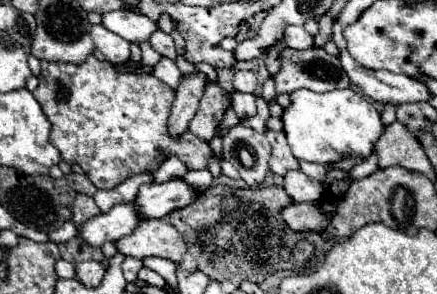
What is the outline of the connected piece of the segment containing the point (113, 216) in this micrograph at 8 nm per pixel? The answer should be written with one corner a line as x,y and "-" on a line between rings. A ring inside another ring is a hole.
135,201
119,203
109,213
101,213
95,219
89,219
89,223
79,229
79,235
85,243
97,247
105,241
117,241
125,235
131,235
131,231
135,231
141,221
143,219

